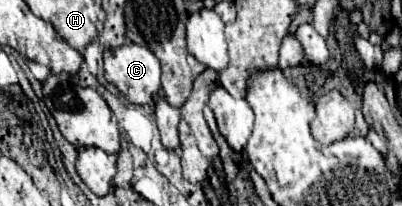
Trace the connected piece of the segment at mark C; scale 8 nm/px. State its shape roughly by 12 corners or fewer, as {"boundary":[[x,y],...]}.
{"boundary":[[134,43],[104,51],[106,81],[154,107],[160,61]]}

